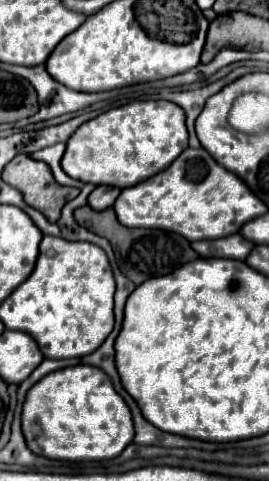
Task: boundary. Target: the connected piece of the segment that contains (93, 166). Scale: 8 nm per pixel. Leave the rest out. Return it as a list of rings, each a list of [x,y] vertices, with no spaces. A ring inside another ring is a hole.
[[[134,101],[80,125],[66,143],[62,169],[84,183],[126,189],[164,171],[186,147],[184,109],[170,101]]]

